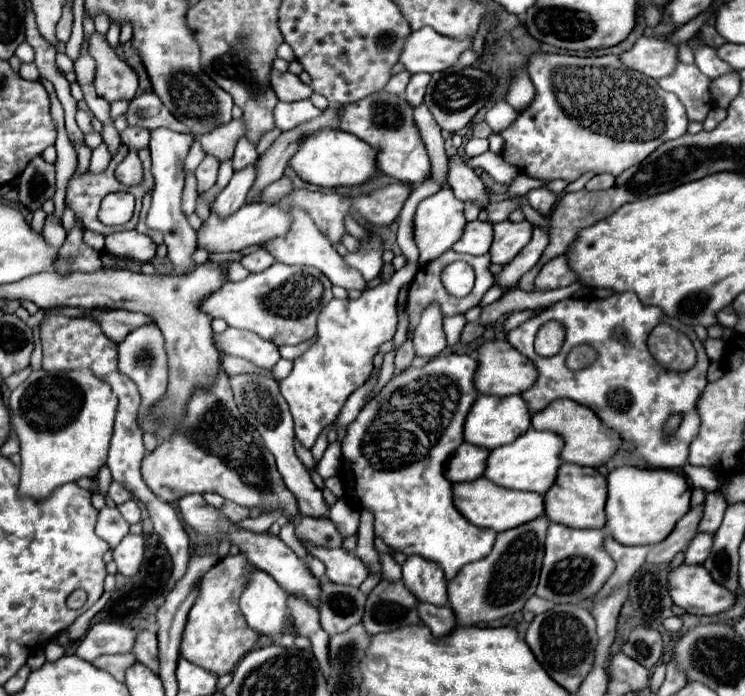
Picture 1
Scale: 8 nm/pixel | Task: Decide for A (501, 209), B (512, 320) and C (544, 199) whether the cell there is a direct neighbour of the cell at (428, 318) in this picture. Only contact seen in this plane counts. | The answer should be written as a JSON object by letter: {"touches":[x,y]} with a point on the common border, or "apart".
{"A":"apart","B":"apart","C":"apart"}

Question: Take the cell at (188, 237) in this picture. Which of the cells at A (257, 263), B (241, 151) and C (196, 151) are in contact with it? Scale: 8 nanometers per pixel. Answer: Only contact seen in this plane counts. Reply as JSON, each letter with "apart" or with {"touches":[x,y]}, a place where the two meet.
{"A":"apart","B":"apart","C":{"touches":[186,155]}}

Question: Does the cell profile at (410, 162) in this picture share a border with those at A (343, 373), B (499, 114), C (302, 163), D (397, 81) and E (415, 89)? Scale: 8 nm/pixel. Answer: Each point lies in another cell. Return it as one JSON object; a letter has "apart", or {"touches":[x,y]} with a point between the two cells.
{"A":{"touches":[421,182]},"B":"apart","C":{"touches":[365,142]},"D":{"touches":[391,93]},"E":{"touches":[408,102]}}

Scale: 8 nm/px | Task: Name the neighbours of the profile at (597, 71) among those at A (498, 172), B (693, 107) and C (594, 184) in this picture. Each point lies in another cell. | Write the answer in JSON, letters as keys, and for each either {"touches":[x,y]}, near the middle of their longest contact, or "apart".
{"A":{"touches":[509,163]},"B":{"touches":[676,97]},"C":{"touches":[606,172]}}

